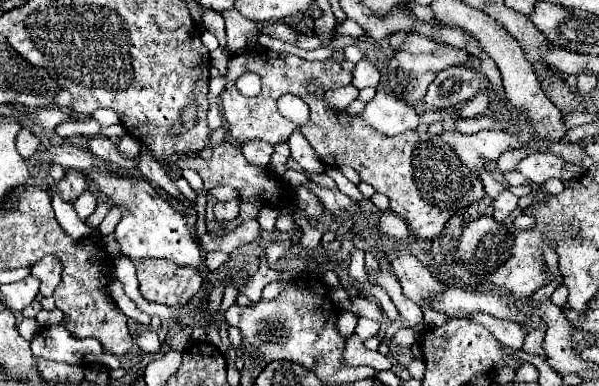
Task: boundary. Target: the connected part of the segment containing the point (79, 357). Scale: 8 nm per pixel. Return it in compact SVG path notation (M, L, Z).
M64 324L42 328L30 342L30 348L34 356L42 356L46 360L78 366L104 364L112 370L120 368L118 356L104 356L104 348L98 340L78 340L66 330Z

